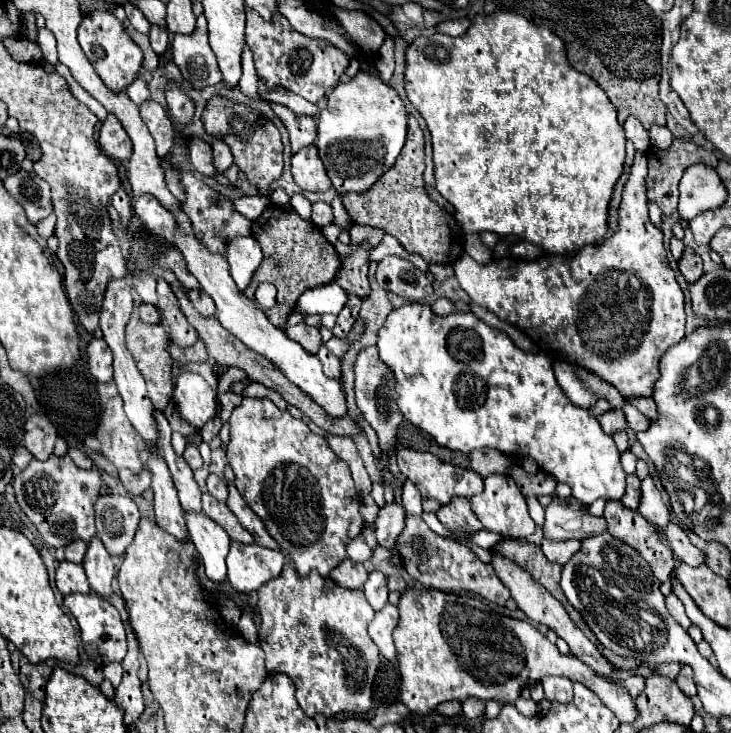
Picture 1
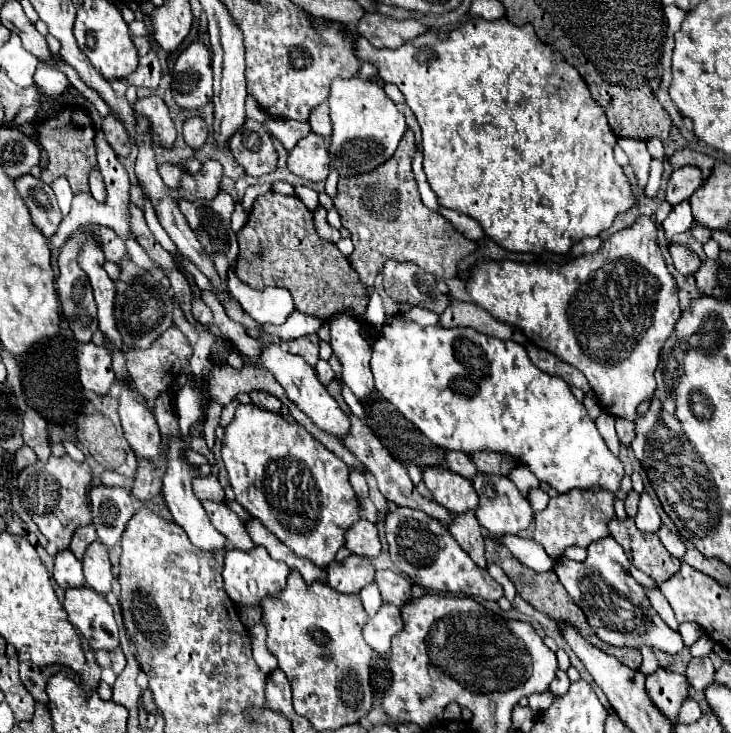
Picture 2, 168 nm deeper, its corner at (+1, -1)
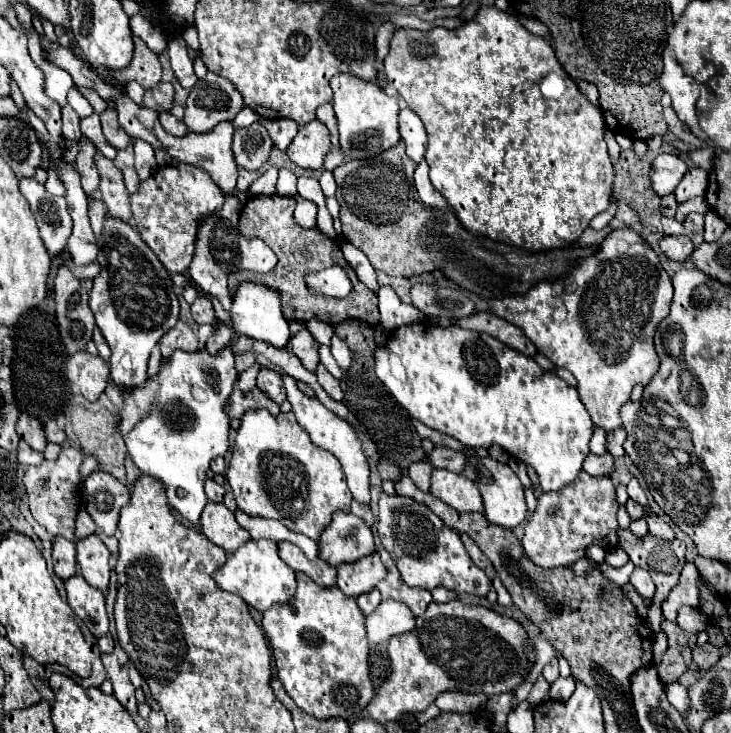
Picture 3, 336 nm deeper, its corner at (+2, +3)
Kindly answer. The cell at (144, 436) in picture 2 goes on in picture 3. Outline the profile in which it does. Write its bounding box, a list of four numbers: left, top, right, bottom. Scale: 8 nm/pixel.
[89,215,179,387]

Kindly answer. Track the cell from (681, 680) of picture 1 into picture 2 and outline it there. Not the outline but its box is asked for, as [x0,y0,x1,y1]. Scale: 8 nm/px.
[686,657,714,691]

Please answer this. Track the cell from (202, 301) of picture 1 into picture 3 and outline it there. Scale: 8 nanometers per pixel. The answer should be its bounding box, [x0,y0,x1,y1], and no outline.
[191,297,217,325]

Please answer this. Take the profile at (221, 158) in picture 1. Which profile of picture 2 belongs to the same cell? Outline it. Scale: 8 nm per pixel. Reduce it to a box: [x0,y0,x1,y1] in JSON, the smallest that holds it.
[182,159,222,199]

